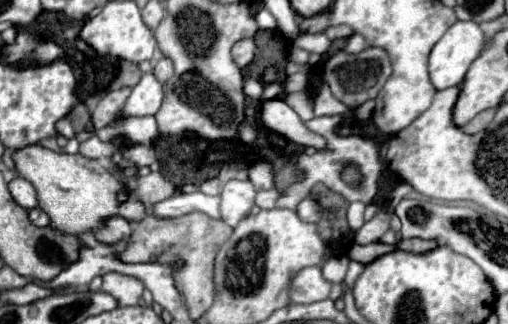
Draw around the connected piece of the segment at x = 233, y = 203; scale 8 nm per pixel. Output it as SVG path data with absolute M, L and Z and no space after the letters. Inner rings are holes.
M230 180L222 188L220 216L228 226L236 226L244 216L250 214L256 198L256 188L252 182Z

